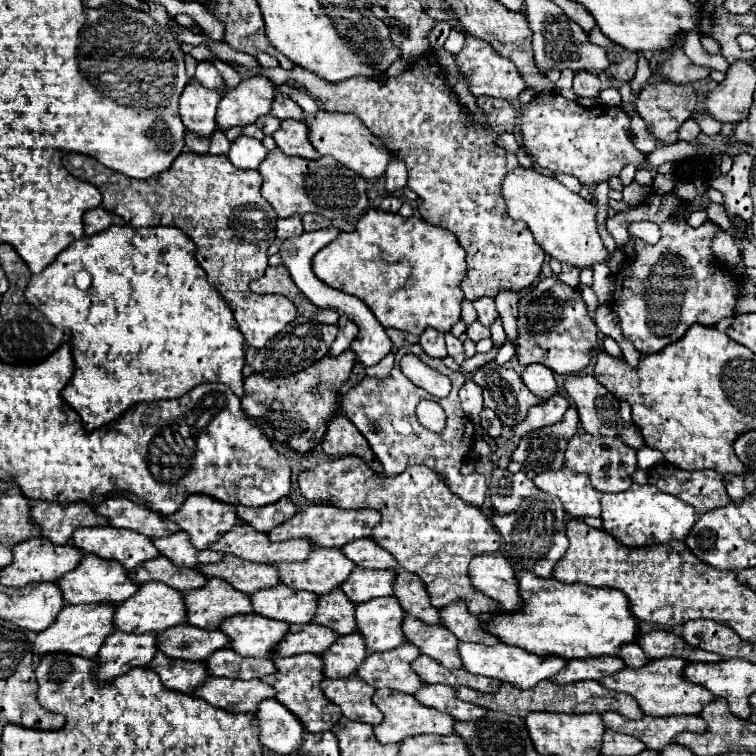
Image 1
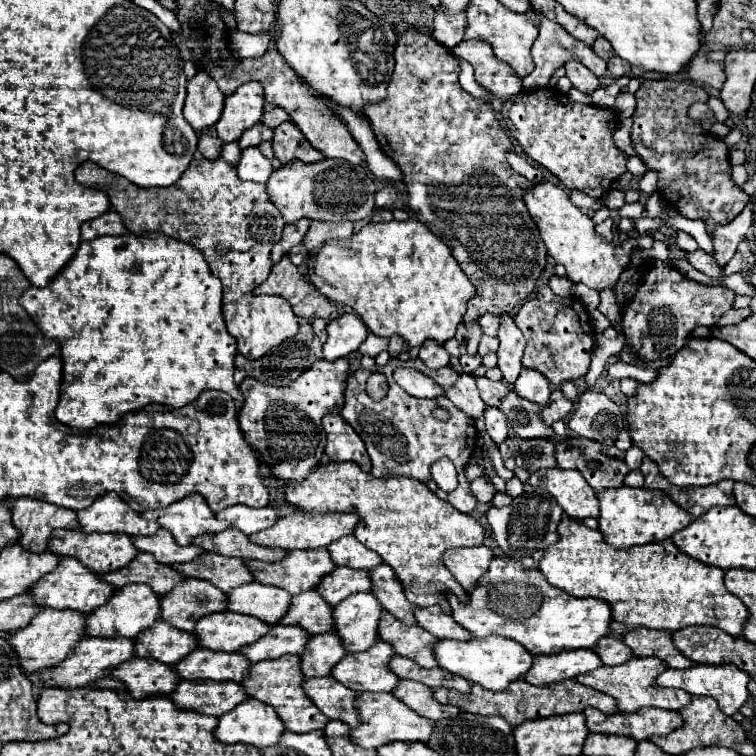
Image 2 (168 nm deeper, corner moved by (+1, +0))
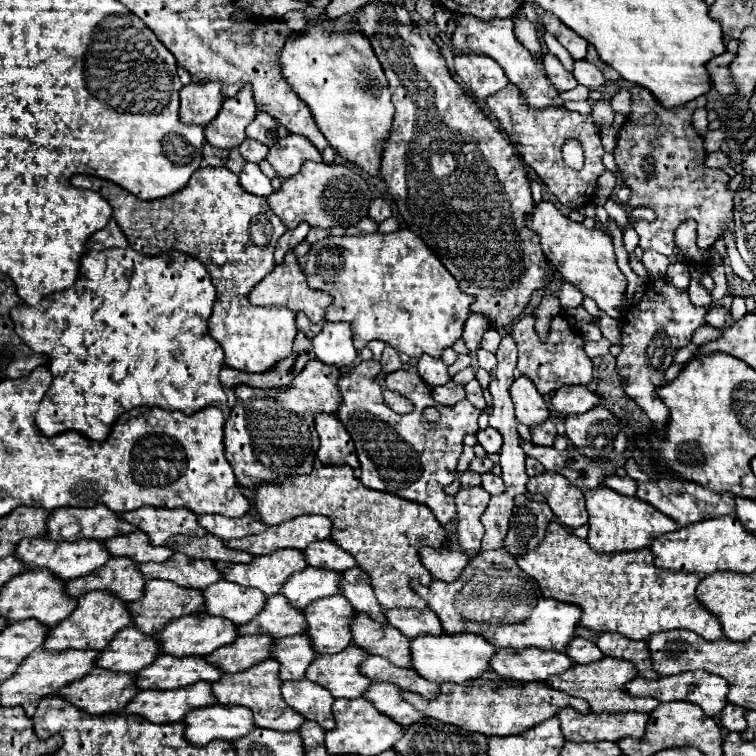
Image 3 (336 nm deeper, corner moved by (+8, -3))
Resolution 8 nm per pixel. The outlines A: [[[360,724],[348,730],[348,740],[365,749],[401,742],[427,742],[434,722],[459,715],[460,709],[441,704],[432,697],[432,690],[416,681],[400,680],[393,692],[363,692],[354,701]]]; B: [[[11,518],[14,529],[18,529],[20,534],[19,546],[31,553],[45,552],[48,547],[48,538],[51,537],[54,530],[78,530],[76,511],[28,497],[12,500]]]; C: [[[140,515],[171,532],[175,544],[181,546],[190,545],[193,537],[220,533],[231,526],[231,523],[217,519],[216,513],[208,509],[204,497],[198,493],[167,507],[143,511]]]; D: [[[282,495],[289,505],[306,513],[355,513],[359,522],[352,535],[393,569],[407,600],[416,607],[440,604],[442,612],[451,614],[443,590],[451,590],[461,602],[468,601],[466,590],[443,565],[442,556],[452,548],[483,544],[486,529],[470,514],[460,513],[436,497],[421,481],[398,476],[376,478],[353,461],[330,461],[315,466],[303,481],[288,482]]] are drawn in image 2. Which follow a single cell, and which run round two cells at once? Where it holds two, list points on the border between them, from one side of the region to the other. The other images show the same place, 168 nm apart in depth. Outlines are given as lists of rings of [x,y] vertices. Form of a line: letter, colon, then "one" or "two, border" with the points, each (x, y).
A: two, border (393, 692), (408, 708), (434, 721)
B: one
C: one
D: one

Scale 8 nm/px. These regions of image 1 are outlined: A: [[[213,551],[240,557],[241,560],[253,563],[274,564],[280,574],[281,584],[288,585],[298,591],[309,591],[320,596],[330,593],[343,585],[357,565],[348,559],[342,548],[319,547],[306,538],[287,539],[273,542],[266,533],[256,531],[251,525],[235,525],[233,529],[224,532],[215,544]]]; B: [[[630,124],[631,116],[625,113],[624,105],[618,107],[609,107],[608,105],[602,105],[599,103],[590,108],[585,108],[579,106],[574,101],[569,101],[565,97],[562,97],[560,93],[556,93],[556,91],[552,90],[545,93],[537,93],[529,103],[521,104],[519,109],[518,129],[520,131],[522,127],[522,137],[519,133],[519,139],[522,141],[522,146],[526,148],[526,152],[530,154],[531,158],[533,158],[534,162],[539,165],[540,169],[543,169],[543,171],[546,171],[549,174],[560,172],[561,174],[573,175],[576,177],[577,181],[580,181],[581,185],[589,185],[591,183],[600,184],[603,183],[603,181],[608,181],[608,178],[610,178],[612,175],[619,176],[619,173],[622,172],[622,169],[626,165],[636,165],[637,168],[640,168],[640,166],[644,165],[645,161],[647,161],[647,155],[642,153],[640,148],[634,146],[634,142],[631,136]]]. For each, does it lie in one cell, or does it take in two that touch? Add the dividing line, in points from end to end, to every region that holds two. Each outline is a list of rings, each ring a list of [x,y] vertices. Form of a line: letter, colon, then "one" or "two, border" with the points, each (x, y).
A: two, border (316, 546), (304, 560), (281, 561), (274, 564)
B: one

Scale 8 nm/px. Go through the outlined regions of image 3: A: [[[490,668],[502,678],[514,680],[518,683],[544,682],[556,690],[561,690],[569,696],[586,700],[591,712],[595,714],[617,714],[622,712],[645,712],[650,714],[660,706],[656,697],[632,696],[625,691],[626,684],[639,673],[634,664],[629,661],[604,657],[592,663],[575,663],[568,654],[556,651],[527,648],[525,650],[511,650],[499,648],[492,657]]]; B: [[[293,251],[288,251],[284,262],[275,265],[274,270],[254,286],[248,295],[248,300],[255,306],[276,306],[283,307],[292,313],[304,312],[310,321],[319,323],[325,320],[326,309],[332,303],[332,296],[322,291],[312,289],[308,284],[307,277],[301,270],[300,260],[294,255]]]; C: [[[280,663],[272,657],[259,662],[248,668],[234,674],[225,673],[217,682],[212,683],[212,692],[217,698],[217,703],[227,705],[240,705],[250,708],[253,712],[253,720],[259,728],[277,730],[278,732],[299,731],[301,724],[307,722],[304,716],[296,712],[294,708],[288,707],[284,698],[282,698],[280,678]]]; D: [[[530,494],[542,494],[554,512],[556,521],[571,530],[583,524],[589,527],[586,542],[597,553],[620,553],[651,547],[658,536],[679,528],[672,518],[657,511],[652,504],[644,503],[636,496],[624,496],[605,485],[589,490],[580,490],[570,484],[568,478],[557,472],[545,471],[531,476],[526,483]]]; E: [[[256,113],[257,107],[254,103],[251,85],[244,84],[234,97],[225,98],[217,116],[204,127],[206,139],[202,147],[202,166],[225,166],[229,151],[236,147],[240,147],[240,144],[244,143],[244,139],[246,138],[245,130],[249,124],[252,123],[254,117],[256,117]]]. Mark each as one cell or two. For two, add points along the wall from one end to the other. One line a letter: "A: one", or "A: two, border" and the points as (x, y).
A: two, border (574, 662), (567, 670), (551, 675), (547, 680)
B: one
C: one
D: two, border (583, 491), (585, 510), (588, 517), (587, 523)
E: two, border (205, 143), (211, 143), (217, 147), (229, 150)

